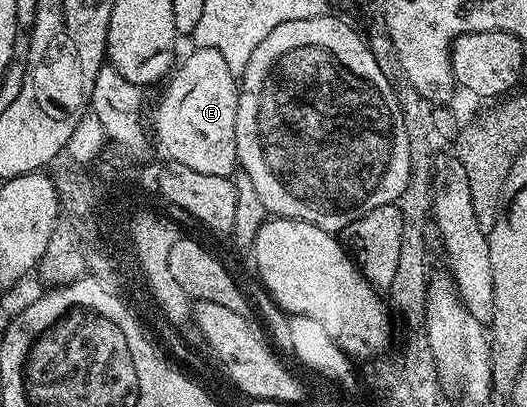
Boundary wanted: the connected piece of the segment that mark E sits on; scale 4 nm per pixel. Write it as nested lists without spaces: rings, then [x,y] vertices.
[[[200,46],[192,51],[183,63],[180,61],[174,67],[169,81],[162,87],[163,95],[155,110],[153,138],[159,141],[170,161],[185,164],[193,172],[231,178],[239,166],[235,131],[239,82],[236,74],[229,72],[229,64],[225,64],[217,48]]]

